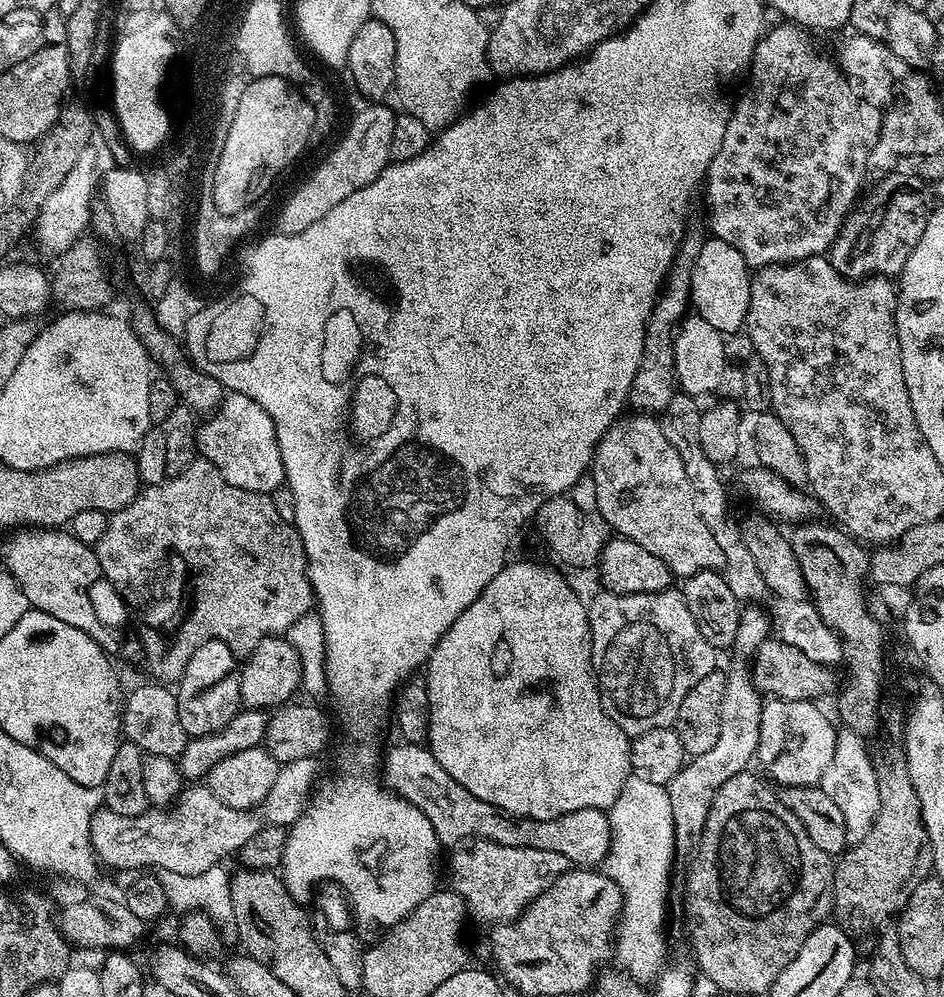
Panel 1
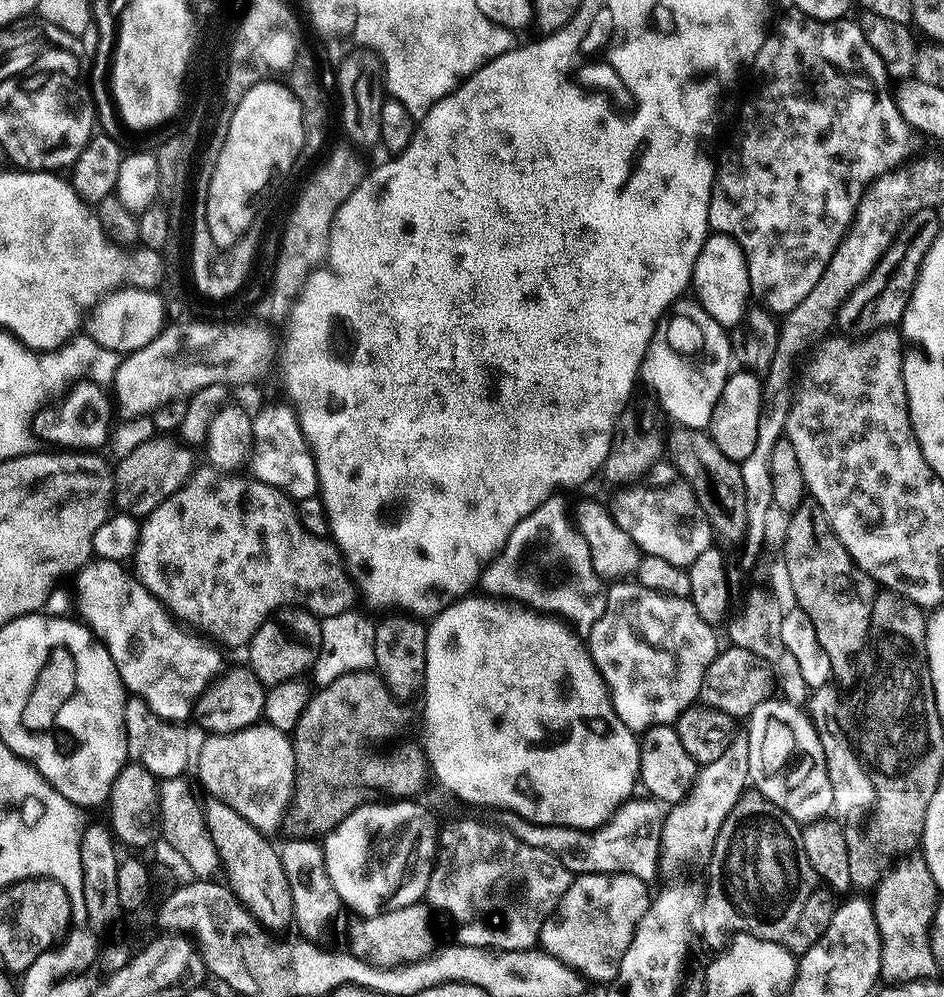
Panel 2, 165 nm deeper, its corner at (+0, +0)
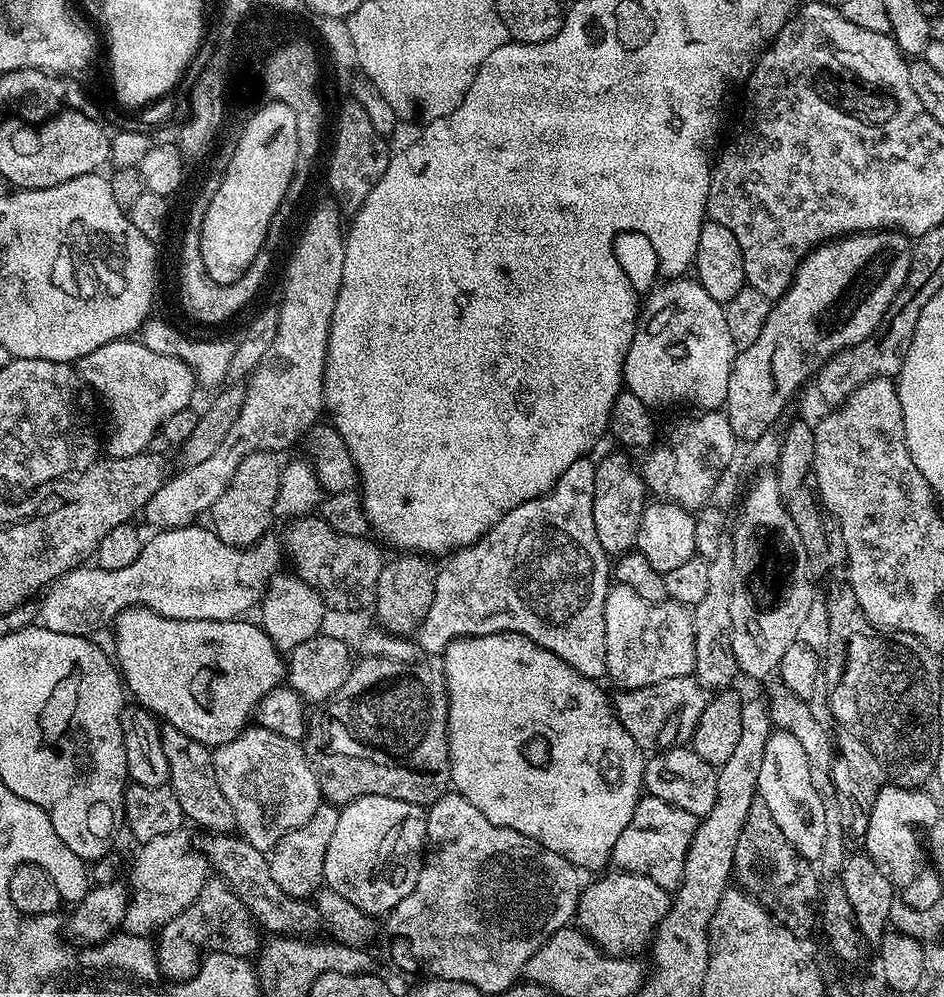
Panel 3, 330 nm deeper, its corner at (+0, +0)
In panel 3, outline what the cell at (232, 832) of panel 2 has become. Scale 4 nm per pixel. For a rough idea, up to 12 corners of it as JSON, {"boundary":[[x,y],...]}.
{"boundary":[[161,727],[168,784],[189,821],[236,828],[209,745]]}

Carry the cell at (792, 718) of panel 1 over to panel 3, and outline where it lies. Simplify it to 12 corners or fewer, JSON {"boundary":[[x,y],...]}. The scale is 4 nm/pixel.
{"boundary":[[769,735],[756,786],[793,850],[819,861],[826,814],[806,751]]}

